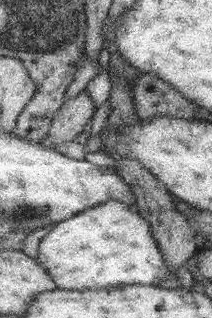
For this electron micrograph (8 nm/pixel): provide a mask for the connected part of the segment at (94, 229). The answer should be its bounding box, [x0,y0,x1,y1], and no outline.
[37,200,179,291]

